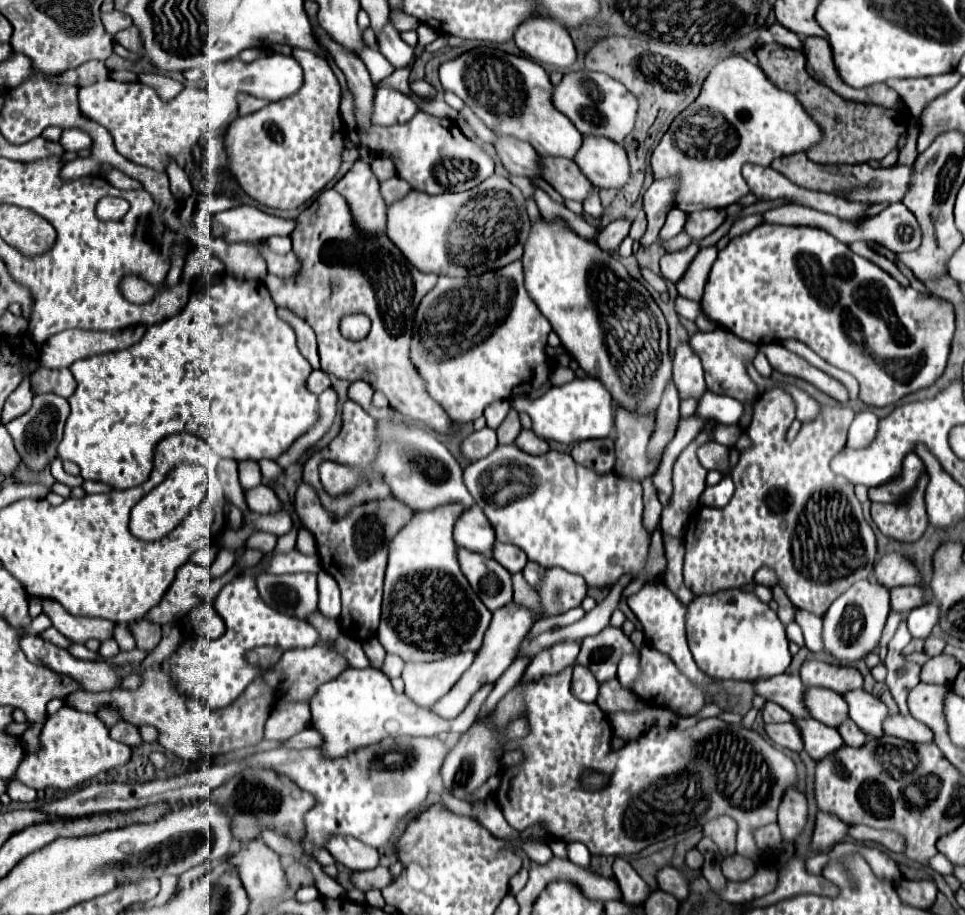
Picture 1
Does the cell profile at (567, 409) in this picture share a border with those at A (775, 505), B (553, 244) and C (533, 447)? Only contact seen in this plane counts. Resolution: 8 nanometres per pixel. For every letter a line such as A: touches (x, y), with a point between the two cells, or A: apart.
A: apart
B: touches (605, 386)
C: touches (541, 437)

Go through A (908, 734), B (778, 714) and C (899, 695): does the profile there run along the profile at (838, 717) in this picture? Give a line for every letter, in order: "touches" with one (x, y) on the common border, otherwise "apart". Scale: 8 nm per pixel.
A: apart
B: apart
C: apart

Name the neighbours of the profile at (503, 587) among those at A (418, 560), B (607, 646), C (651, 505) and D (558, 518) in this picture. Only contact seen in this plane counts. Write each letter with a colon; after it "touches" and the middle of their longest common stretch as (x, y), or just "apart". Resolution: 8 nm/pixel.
A: touches (470, 584)
B: apart
C: apart
D: apart

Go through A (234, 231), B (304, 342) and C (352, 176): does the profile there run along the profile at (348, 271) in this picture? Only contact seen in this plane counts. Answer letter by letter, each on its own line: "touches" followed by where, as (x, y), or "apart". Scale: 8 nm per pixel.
A: touches (294, 228)
B: touches (311, 328)
C: touches (354, 216)

